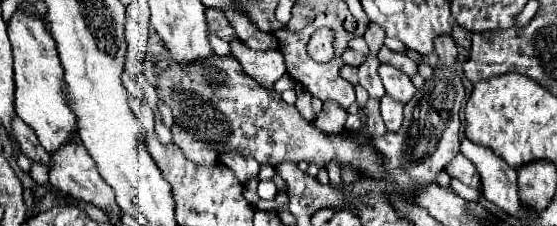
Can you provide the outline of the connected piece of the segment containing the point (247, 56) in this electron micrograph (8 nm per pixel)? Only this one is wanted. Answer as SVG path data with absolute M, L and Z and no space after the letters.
M242 39L230 41L230 49L232 55L240 61L242 69L266 89L272 89L274 81L278 81L286 73L286 65L278 49L255 51L246 46Z

